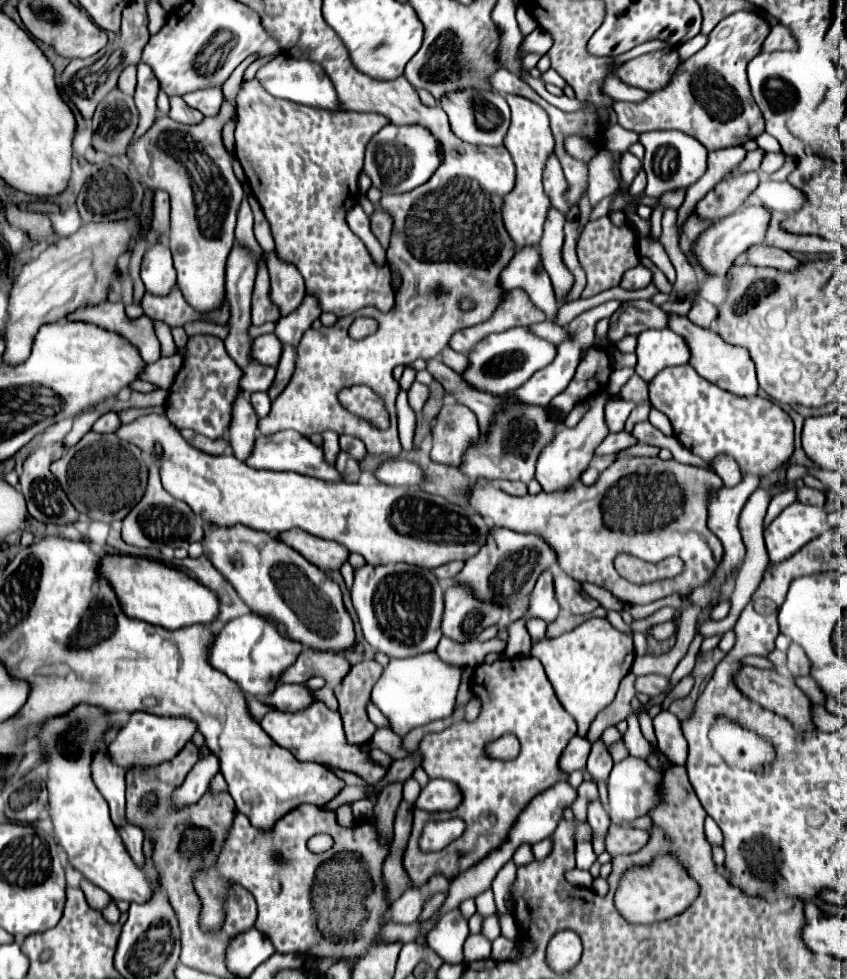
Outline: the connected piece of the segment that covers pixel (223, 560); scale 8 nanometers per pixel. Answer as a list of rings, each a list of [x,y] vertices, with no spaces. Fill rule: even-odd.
[[[204,525],[204,531],[206,531],[204,541],[208,543],[212,553],[212,565],[232,583],[232,587],[236,589],[240,599],[250,607],[250,611],[274,623],[276,629],[280,629],[280,633],[286,639],[298,641],[304,647],[318,649],[318,651],[346,651],[356,643],[354,623],[342,603],[342,591],[338,583],[334,583],[322,569],[308,563],[294,549],[280,545],[274,537],[270,537],[264,531],[254,531],[242,525],[236,525],[230,529]]]

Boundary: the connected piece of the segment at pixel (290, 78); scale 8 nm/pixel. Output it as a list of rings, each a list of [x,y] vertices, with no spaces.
[[[286,55],[276,57],[274,61],[270,61],[268,65],[264,65],[258,75],[260,83],[264,85],[264,89],[268,89],[268,93],[272,93],[274,97],[280,99],[288,99],[300,105],[308,105],[308,107],[318,107],[318,109],[340,109],[340,99],[336,97],[336,89],[334,83],[330,81],[330,77],[324,73],[320,63],[308,61],[308,59],[292,59]]]

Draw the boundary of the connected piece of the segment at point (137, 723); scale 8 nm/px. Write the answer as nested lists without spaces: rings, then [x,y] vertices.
[[[144,711],[132,713],[130,721],[112,739],[108,751],[112,759],[124,769],[134,765],[148,767],[172,759],[194,733],[196,733],[196,723],[188,717],[152,717],[152,713],[144,713]]]

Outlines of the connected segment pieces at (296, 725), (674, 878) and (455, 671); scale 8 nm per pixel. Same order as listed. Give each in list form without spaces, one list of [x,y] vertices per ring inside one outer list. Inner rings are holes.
[[[316,703],[304,711],[294,713],[272,710],[264,716],[264,731],[280,745],[292,751],[300,761],[314,761],[314,763],[330,763],[346,771],[354,771],[364,777],[370,785],[376,785],[388,773],[388,767],[368,763],[368,755],[360,751],[360,745],[352,745],[344,737],[342,721],[338,711],[330,711],[324,703]]]
[[[664,853],[656,855],[648,865],[634,865],[624,871],[624,877],[620,877],[614,895],[614,905],[626,921],[648,925],[682,913],[694,903],[698,895],[700,895],[700,885],[694,881],[694,877],[690,877],[680,859],[672,853]]]
[[[434,651],[420,653],[408,659],[390,659],[390,665],[384,667],[382,677],[372,689],[372,703],[390,719],[392,731],[404,737],[414,727],[452,715],[464,669],[464,665],[442,661]]]

